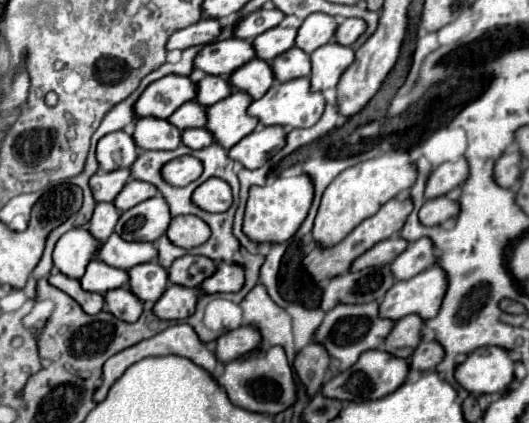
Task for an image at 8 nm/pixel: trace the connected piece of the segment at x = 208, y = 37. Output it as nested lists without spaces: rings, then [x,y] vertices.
[[[202,18],[198,24],[192,24],[190,28],[182,28],[174,32],[168,40],[168,50],[186,50],[190,46],[204,46],[214,42],[220,36],[220,22],[216,18]]]

